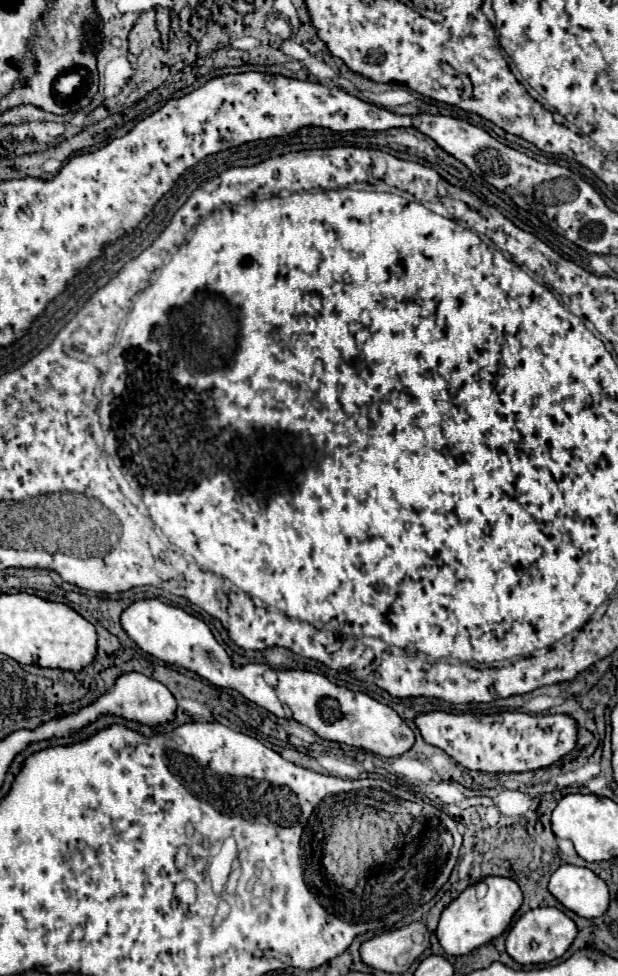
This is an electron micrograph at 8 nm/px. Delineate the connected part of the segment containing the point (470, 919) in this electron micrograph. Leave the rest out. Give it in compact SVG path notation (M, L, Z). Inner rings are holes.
M490 876L490 886L488 886L488 894L478 900L474 894L474 886L468 886L456 900L452 900L442 916L440 916L440 924L436 930L438 942L444 948L446 954L452 956L462 956L472 952L474 948L480 948L482 944L490 942L492 938L500 936L508 924L512 922L512 916L516 914L516 910L522 906L522 892L520 886L512 880L512 878L502 878L502 876Z

